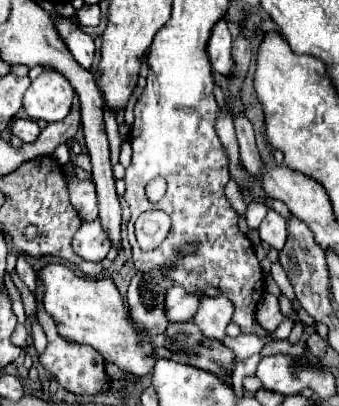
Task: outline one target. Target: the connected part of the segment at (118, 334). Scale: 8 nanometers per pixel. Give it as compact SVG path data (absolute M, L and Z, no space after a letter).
M63 264L43 266L37 272L37 278L45 288L43 292L45 310L55 320L61 336L77 344L93 346L97 352L101 352L101 356L107 362L113 362L135 376L145 376L153 370L155 364L153 346L149 340L145 342L139 340L137 336L139 328L127 316L121 302L121 294L113 280L85 280Z

